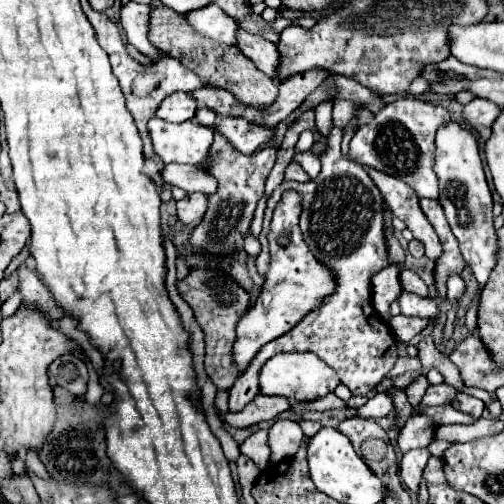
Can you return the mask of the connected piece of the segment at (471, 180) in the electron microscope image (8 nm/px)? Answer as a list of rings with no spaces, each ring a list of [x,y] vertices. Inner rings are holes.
[[[449,123],[441,127],[437,131],[435,145],[437,145],[435,173],[439,177],[439,191],[441,191],[439,203],[443,205],[451,231],[459,241],[465,263],[473,269],[479,285],[483,287],[489,279],[489,273],[497,265],[499,237],[493,227],[493,199],[489,185],[485,181],[483,163],[479,157],[479,145],[467,127],[457,123]]]

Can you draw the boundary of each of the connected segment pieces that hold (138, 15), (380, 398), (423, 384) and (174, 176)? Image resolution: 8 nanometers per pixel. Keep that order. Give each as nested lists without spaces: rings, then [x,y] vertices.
[[[135,1],[121,5],[121,25],[123,25],[131,45],[135,45],[149,59],[157,59],[157,57],[161,57],[161,53],[147,41],[149,9],[151,9],[149,5],[141,5]]]
[[[375,393],[363,407],[357,409],[357,415],[363,419],[381,419],[393,411],[393,403],[385,393]]]
[[[419,375],[419,377],[415,377],[415,379],[411,381],[411,385],[407,385],[407,387],[405,387],[405,393],[407,393],[409,403],[411,403],[413,407],[421,401],[421,397],[423,397],[423,393],[425,393],[427,385],[429,385],[429,383],[427,383],[425,375]]]
[[[169,163],[161,171],[161,179],[163,179],[163,183],[181,187],[187,193],[201,191],[201,193],[209,195],[209,193],[213,193],[213,189],[217,189],[217,181],[213,181],[213,177],[209,177],[209,173],[205,173],[203,169],[197,169],[195,165]]]

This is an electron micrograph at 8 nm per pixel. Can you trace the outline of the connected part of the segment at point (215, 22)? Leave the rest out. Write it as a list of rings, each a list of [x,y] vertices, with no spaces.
[[[207,5],[195,11],[185,13],[185,21],[193,27],[193,31],[219,41],[219,43],[227,43],[227,45],[235,45],[235,31],[237,25],[235,21],[223,13],[217,5]]]

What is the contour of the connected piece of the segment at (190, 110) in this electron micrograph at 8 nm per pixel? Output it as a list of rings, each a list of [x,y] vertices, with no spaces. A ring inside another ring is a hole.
[[[171,93],[167,95],[159,109],[157,109],[157,117],[171,121],[171,123],[181,123],[193,117],[193,113],[197,111],[197,101],[189,95],[189,93]]]

